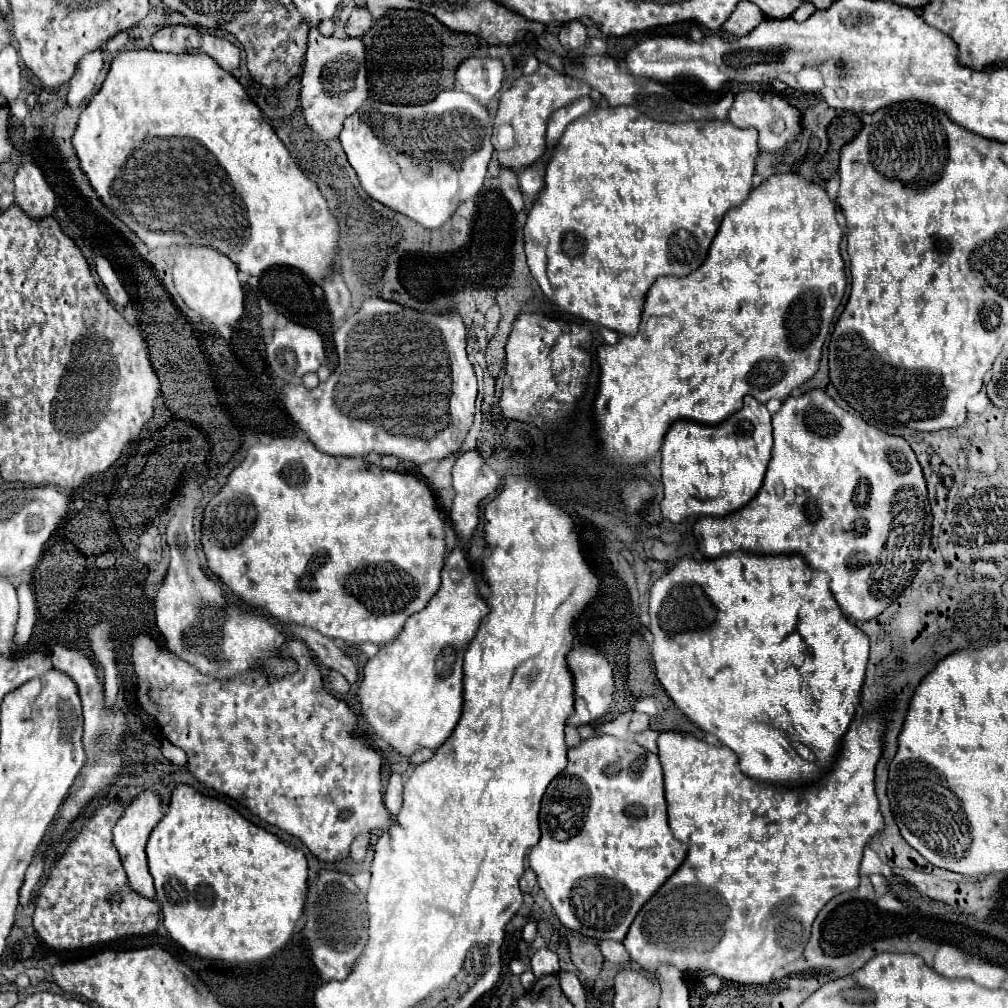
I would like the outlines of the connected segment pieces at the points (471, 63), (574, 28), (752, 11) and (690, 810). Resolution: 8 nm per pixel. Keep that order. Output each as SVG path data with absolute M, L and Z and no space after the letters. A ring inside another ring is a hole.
M467 57L455 71L455 85L473 95L481 105L487 105L501 89L503 65L491 57Z
M571 21L571 23L565 23L561 33L559 33L559 41L563 43L565 49L573 51L577 47L581 47L587 39L587 27L581 23L581 21Z
M743 1L743 3L737 3L737 9L725 21L723 29L733 33L735 37L741 37L741 35L747 35L753 27L757 27L763 19L765 19L765 15L759 11L759 7Z
M877 715L853 719L849 731L843 737L843 745L839 747L841 749L837 753L839 757L835 757L835 763L833 763L831 771L819 779L819 787L811 785L811 787L803 787L803 789L797 789L797 791L787 789L787 787L779 787L779 785L773 787L773 785L749 779L739 769L737 755L729 747L711 747L711 745L707 745L707 743L703 743L703 741L691 737L691 735L681 735L681 733L675 733L675 731L663 731L657 739L657 747L659 747L659 759L661 759L663 775L665 775L665 799L669 803L669 827L671 827L675 839L685 843L689 847L689 851L687 851L685 861L681 863L681 867L641 907L633 925L629 927L629 933L623 941L623 945L625 945L627 953L631 955L631 959L635 963L639 963L641 969L647 969L647 971L655 971L659 965L665 963L665 965L671 965L679 971L709 971L709 973L715 973L715 975L719 975L727 981L741 983L741 985L769 983L777 969L781 969L781 967L793 963L795 959L799 959L799 955L805 949L805 943L811 935L811 923L817 917L817 913L821 911L821 907L825 903L829 903L835 895L851 891L859 885L857 865L861 863L863 847L867 845L871 835L875 835L879 829L883 829L883 817L881 817L879 801L877 801L875 789L873 789L875 763L881 755L883 731L885 731L885 719L881 719Z

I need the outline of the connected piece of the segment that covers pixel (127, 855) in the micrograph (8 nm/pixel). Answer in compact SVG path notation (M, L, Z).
M143 791L133 803L129 803L125 807L121 819L113 827L113 845L121 855L121 863L125 867L129 885L131 885L131 889L135 893L139 893L139 895L143 895L147 899L155 899L155 889L153 889L153 877L149 875L149 869L147 869L145 843L147 843L147 837L149 837L151 829L159 823L161 817L163 817L163 809L161 809L159 795L155 791Z

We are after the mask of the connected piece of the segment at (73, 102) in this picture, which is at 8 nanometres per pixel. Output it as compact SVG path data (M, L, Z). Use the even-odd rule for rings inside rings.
M101 49L91 51L89 55L85 55L79 61L79 67L77 67L73 79L69 81L69 93L67 93L67 105L69 107L79 107L81 101L93 93L101 67L103 67Z

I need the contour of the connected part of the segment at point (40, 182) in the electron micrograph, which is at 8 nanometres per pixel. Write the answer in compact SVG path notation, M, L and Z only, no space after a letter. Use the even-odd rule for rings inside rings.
M23 163L15 173L15 203L33 219L41 219L53 213L55 193L45 181L37 163Z

